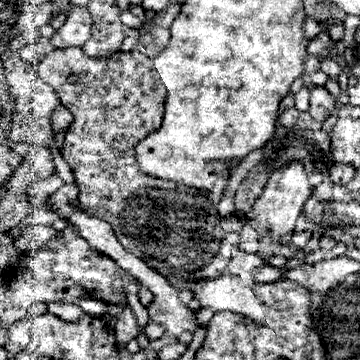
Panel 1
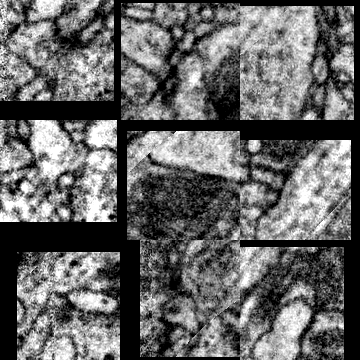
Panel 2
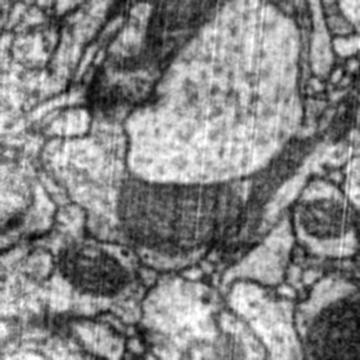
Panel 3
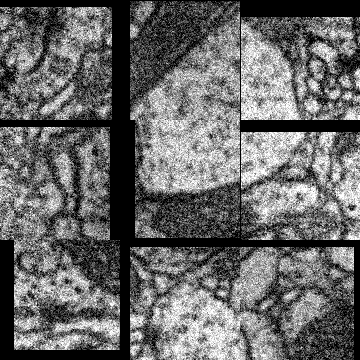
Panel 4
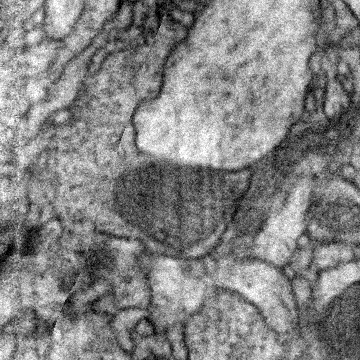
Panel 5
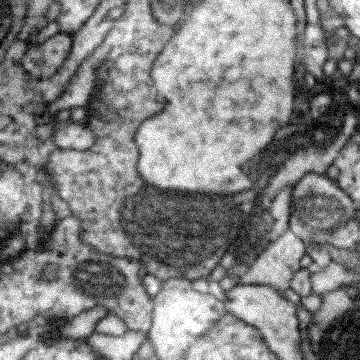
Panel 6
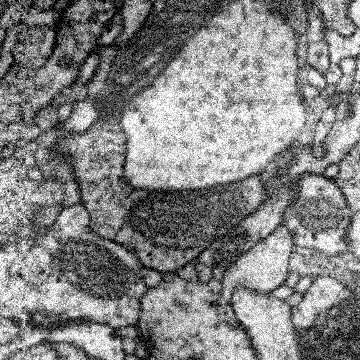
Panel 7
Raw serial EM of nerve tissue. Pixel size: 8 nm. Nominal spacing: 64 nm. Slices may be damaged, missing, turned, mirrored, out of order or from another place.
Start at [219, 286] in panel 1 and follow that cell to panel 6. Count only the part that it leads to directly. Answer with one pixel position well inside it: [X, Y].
[260, 307]

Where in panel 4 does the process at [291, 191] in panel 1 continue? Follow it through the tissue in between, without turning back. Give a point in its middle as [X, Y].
[249, 281]

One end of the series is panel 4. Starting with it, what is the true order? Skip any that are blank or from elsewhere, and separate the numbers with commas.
4, 7, 3, 6, 5, 2, 1

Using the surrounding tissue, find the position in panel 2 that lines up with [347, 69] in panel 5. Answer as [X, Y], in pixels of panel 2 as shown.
[347, 76]

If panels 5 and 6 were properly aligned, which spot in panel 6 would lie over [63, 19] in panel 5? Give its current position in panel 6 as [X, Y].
[77, 17]

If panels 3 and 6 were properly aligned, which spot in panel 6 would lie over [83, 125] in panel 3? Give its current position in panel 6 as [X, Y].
[91, 135]

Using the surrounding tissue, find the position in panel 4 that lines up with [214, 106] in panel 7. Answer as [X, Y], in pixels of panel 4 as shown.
[223, 107]

